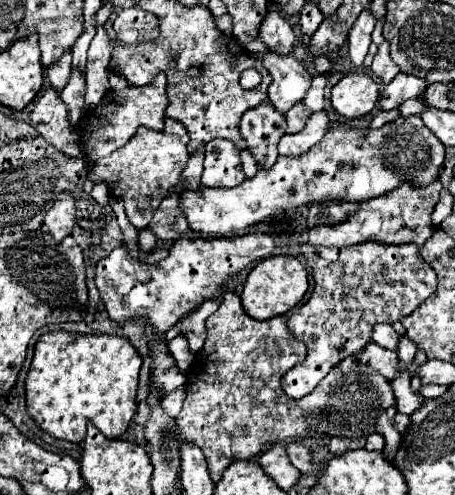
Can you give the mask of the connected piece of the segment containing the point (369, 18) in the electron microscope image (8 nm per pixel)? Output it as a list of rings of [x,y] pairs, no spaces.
[[[363,9],[361,15],[357,17],[353,29],[349,31],[349,39],[347,39],[347,47],[349,47],[349,59],[355,67],[363,65],[363,59],[367,57],[367,49],[371,45],[371,31],[375,27],[375,15],[371,13],[371,9]]]

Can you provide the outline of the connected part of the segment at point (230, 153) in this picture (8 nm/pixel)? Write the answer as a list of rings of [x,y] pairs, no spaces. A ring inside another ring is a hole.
[[[215,139],[205,145],[205,187],[235,187],[245,181],[239,149],[227,139]]]

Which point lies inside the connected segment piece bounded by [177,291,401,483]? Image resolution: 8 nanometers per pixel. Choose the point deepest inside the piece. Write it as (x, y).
(235, 408)

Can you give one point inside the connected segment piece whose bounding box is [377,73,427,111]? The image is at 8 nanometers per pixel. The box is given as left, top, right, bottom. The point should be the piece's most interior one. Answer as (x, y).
(403, 87)

